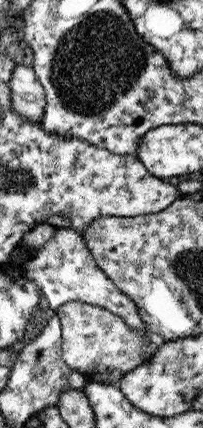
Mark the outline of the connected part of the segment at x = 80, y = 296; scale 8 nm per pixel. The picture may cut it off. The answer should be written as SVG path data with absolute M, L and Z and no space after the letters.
M57 228L55 237L49 239L45 247L37 250L36 255L35 259L25 264L25 277L36 283L41 296L47 299L51 309L56 310L69 302L82 302L107 308L111 313L122 317L129 327L139 330L142 336L152 336L154 340L158 340L144 327L144 322L133 300L129 300L129 297L125 296L113 281L97 268L97 263L93 260L85 240L82 235L75 233L75 230Z

